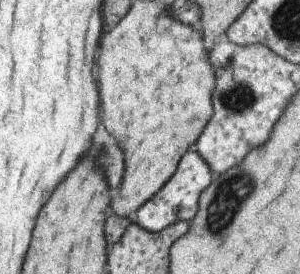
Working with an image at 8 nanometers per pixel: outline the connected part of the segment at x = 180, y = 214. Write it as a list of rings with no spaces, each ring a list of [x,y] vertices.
[[[186,150],[170,179],[163,183],[162,187],[138,211],[132,214],[132,220],[146,231],[157,232],[173,223],[192,219],[198,197],[204,191],[204,187],[210,183],[210,179],[212,179],[210,168],[204,163],[204,160],[196,151]]]

